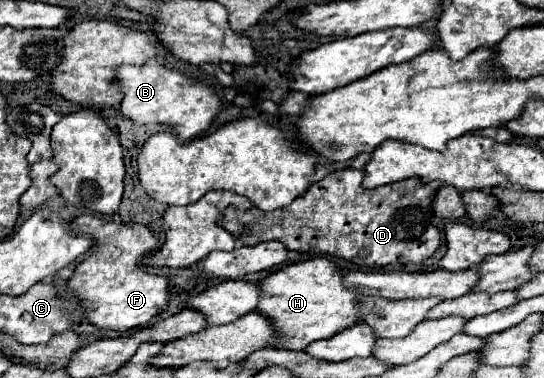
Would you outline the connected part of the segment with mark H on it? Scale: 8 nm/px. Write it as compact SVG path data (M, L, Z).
M312 258L296 264L288 264L276 272L272 272L268 278L260 282L260 312L264 312L270 320L272 326L276 328L276 348L286 348L286 350L306 350L306 346L314 340L326 340L338 334L340 330L346 330L354 324L360 324L360 296L358 292L350 290L344 286L344 276L340 268L328 260L328 258Z

